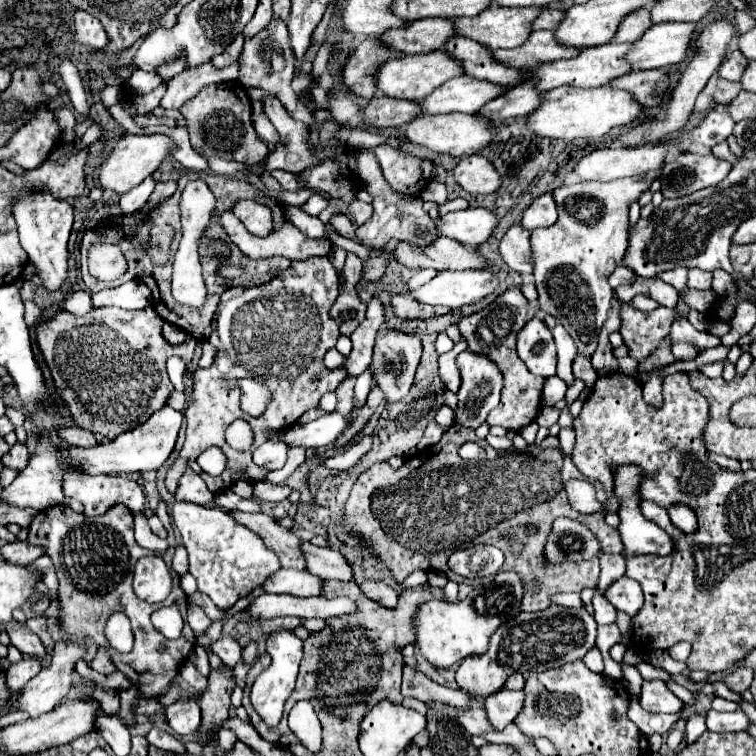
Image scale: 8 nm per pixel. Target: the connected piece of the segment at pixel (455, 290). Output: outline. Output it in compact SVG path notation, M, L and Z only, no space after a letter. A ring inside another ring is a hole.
M489 269L483 271L441 271L427 285L417 291L403 289L403 295L419 299L429 305L447 305L459 309L463 305L479 303L481 299L495 293L499 277Z

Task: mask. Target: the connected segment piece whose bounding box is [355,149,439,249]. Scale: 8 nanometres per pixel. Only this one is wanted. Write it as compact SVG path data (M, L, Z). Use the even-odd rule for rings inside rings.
M365 149L359 151L357 165L359 165L359 179L361 179L363 187L369 193L375 195L375 201L373 201L375 213L373 213L373 217L367 223L363 223L361 227L357 227L357 231L355 231L359 241L365 247L385 249L385 245L391 239L395 239L395 241L409 241L415 247L425 247L425 245L431 245L439 237L439 229L437 229L435 221L421 207L423 199L419 195L417 197L409 197L409 195L403 195L403 193L393 193L393 189L389 189L389 185L385 185L383 173L381 173L373 153L369 153Z

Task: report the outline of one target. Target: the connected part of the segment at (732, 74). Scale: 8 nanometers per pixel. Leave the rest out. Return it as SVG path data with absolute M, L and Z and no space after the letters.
M733 51L731 59L719 67L719 77L729 79L729 81L741 81L741 75L743 75L747 63L749 63L749 59L745 59L741 51Z

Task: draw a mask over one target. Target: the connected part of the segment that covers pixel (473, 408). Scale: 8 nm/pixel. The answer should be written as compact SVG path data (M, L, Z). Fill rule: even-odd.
M463 351L455 359L461 375L461 385L457 391L457 409L453 417L453 425L457 427L467 427L467 429L477 429L479 425L485 423L487 413L499 405L499 393L501 393L501 373L497 373L497 367L481 355Z

